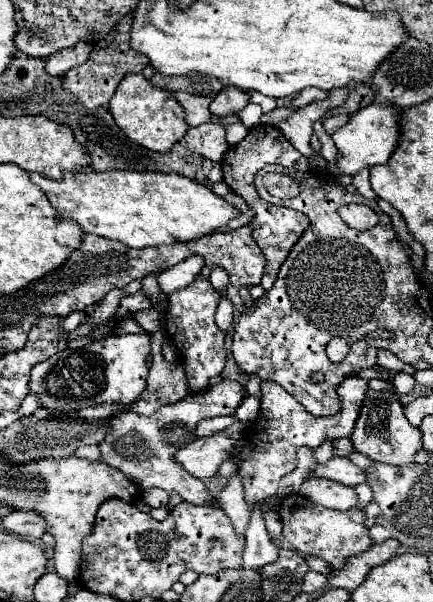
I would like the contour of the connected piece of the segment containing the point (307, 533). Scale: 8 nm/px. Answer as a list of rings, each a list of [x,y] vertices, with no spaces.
[[[284,500],[278,508],[278,514],[284,524],[282,538],[288,540],[288,544],[294,550],[298,550],[300,554],[318,556],[318,558],[326,560],[332,570],[346,566],[346,560],[350,556],[360,556],[362,552],[366,552],[372,546],[368,526],[364,524],[368,516],[358,506],[354,506],[350,510],[330,510],[330,508],[322,508],[320,504],[314,504],[308,500],[306,500],[306,506]]]

